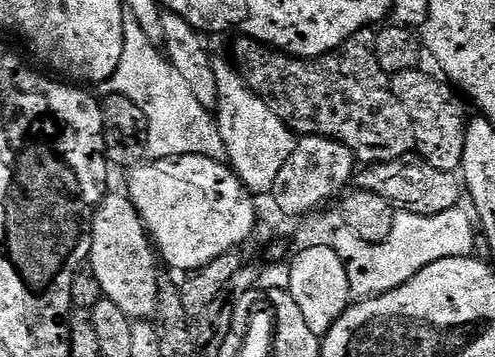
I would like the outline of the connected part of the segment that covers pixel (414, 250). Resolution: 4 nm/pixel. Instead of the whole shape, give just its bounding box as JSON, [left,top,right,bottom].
[340,208,474,300]

